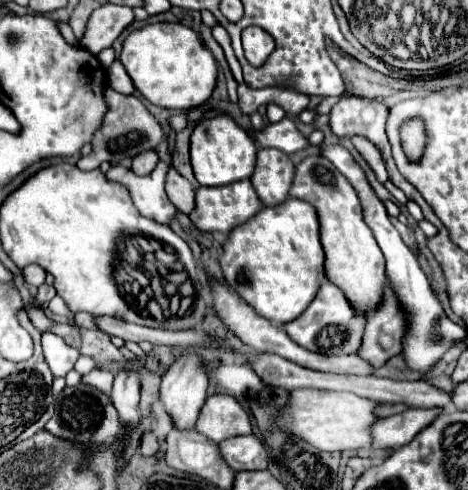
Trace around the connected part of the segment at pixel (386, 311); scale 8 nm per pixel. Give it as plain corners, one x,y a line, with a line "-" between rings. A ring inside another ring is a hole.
385,289
381,309
377,309
363,333
361,347
357,355
367,361
373,369
383,367
391,357
401,353
401,341
405,335
405,315
391,291

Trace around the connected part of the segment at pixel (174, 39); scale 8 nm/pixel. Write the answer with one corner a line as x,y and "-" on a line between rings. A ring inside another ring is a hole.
151,23
141,29
135,29
125,41
123,41
123,51
119,55
119,61
123,63
127,75
131,77
135,89
153,105
167,107
167,109
193,109
205,103
213,89
215,89
215,79
217,79
217,67
211,51
203,45
201,37
181,25
181,23

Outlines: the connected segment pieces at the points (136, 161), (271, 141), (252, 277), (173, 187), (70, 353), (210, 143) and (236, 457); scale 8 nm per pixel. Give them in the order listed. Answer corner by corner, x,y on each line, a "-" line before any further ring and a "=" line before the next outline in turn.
143,151
137,157
133,157
133,171
137,175
147,175
155,169
157,161
159,161
159,157
155,151
=
283,117
279,123
267,123
265,131
255,131
255,141
259,147
275,147
287,155
309,147
309,141
295,127
289,117
=
291,197
281,205
263,207
247,223
235,227
219,257
229,287
233,285
261,317
275,323
293,321
307,309
325,281
323,261
317,213
309,203
=
169,167
167,179
165,179
165,191
169,201
183,213
189,213
193,209
193,185
177,173
175,167
=
43,333
43,353
55,377
65,377
73,369
75,361
79,359
79,351
73,347
67,347
63,339
53,333
=
229,115
201,119
191,133
191,165
199,185
229,185
249,179
255,169
257,145
=
239,435
233,439
225,439
219,443
223,461
233,471
249,471
249,469
265,469
267,467
267,449
253,435

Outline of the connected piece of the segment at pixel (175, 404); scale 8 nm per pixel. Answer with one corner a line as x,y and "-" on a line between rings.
185,353
175,359
169,371
163,375
161,381
161,395
159,395
165,413
169,415
171,423
179,431
191,431
199,417
199,411
207,399
207,373
201,367
201,361
195,353

